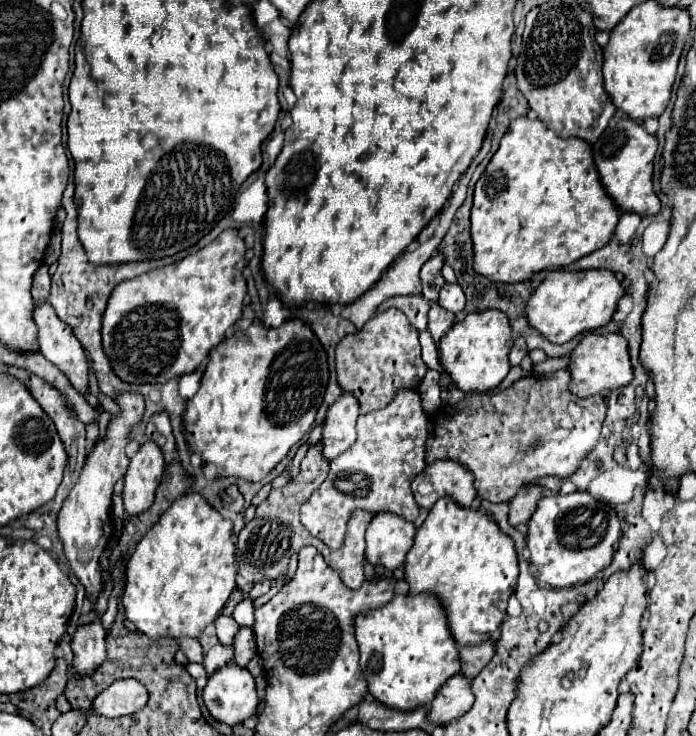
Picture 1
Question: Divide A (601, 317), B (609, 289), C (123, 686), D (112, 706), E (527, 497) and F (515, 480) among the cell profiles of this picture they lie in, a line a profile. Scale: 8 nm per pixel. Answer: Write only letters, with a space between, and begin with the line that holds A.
A B
C D
E
F

